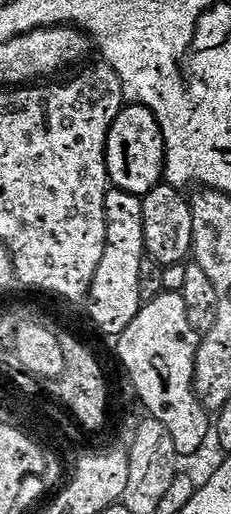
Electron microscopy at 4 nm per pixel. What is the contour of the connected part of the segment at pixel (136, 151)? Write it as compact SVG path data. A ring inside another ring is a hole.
M123 106L106 142L106 173L109 182L119 191L143 197L163 182L165 170L166 146L156 117L144 106Z

